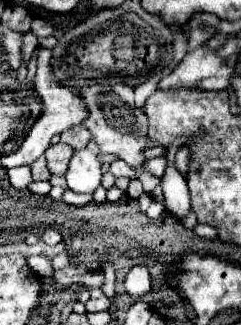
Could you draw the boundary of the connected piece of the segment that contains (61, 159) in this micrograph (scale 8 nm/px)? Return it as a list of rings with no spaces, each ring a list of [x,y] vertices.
[[[65,143],[51,145],[51,147],[45,151],[49,171],[51,171],[53,175],[65,175],[71,155],[73,155],[73,149],[71,149],[69,145],[65,145]]]

